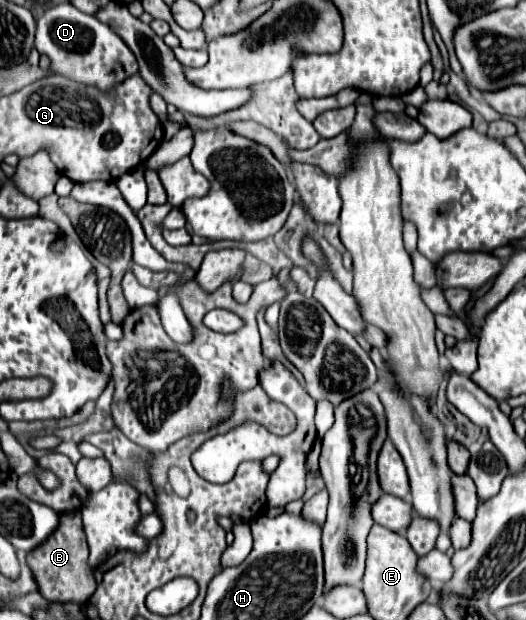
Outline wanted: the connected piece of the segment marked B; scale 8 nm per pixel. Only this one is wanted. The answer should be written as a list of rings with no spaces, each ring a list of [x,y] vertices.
[[[76,511],[60,513],[58,529],[27,556],[27,564],[38,585],[38,593],[48,601],[76,601],[84,603],[96,589],[92,569],[88,567],[88,543],[84,539],[82,517],[76,517]]]

